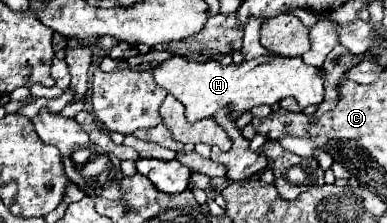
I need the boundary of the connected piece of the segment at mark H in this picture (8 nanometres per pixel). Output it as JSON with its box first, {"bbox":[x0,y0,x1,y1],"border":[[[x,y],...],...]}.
{"bbox":[153,56,325,122],"border":[[[175,56],[163,62],[153,72],[155,72],[157,84],[167,88],[169,94],[173,94],[177,100],[185,104],[185,116],[189,122],[201,120],[205,116],[213,116],[223,108],[233,112],[245,112],[259,104],[275,106],[287,96],[295,98],[301,108],[319,106],[325,96],[321,70],[305,64],[303,58],[259,56],[253,60],[245,60],[241,64],[235,64],[235,62],[221,64],[219,60],[193,62],[193,60]]]}

